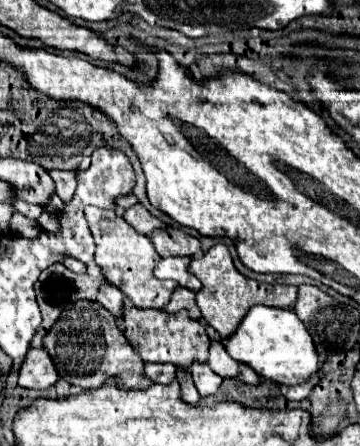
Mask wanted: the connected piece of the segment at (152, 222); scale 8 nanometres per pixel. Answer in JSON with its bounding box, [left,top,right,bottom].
[124,203,166,237]

